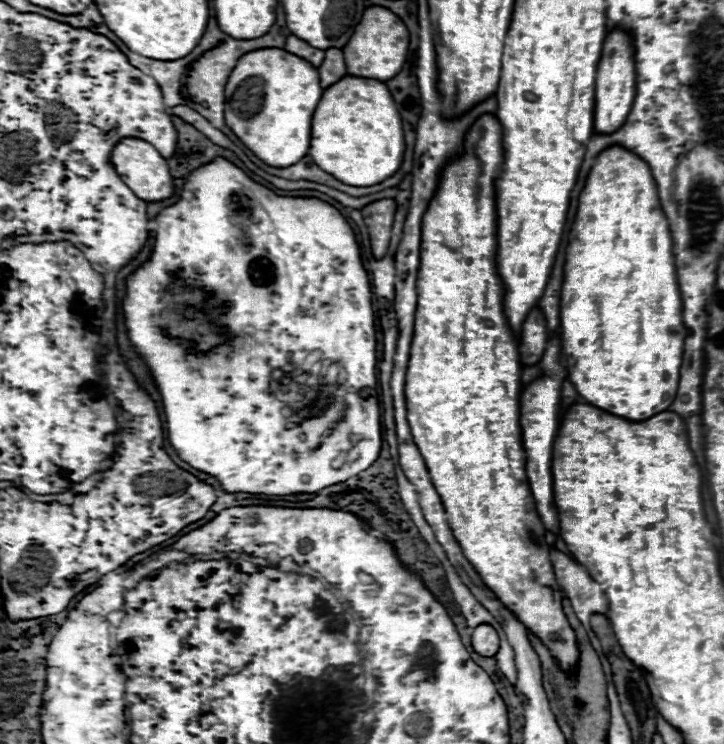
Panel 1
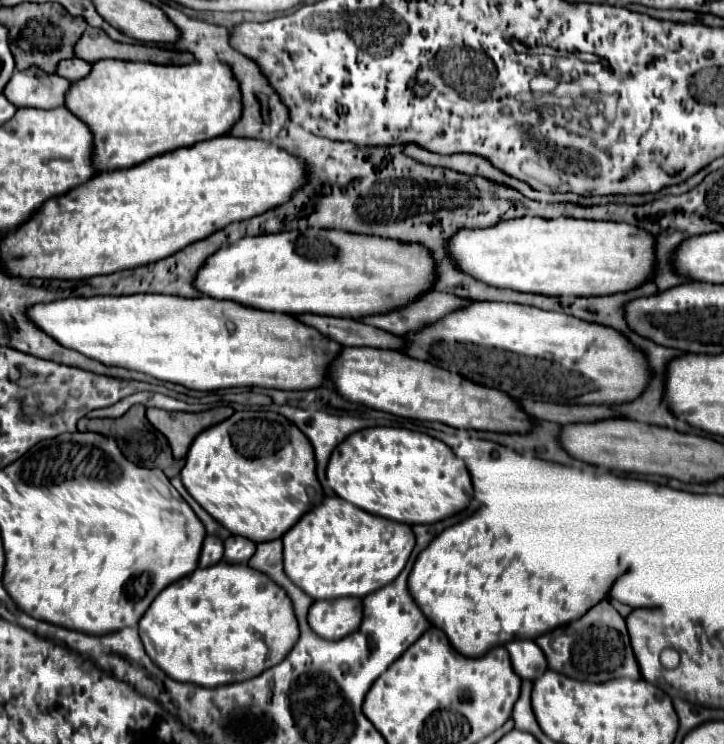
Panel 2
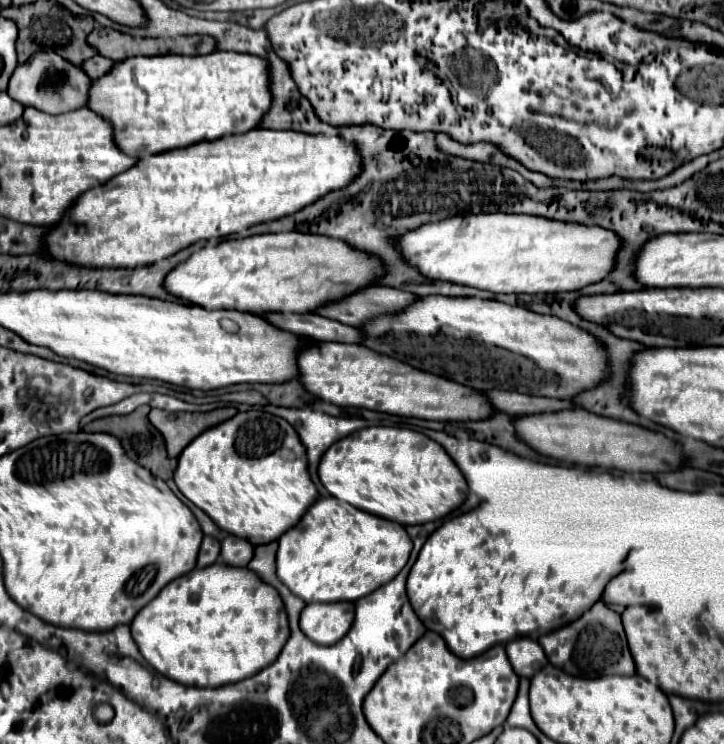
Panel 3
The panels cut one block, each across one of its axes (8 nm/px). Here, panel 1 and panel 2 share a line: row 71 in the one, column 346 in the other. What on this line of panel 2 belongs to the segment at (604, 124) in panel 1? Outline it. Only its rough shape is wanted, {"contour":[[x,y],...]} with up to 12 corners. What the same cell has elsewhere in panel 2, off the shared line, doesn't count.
{"contour":[[362,598],[320,600],[308,624],[326,640],[352,634]]}

